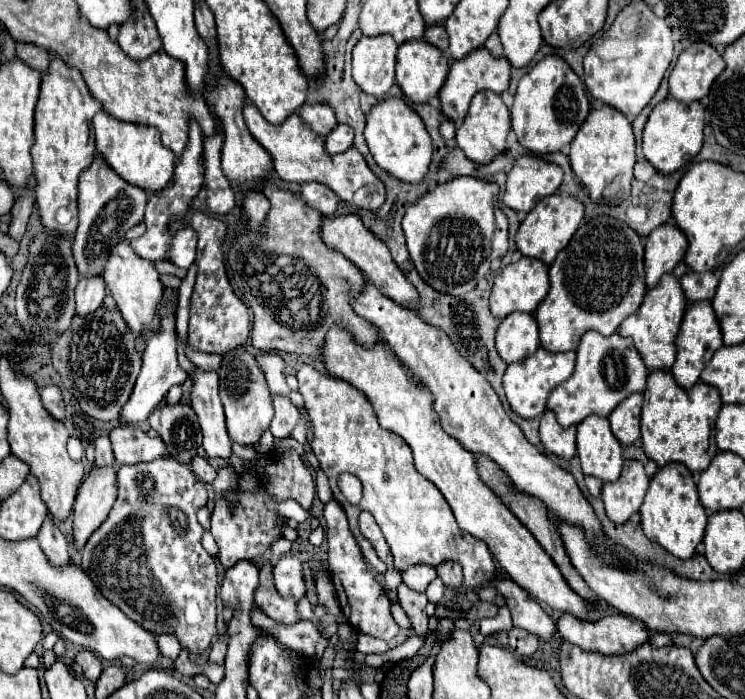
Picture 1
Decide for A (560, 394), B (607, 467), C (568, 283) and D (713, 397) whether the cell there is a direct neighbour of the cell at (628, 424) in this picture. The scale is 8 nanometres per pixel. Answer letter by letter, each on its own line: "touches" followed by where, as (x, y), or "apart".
A: touches (624, 399)
B: touches (613, 433)
C: apart
D: touches (640, 418)

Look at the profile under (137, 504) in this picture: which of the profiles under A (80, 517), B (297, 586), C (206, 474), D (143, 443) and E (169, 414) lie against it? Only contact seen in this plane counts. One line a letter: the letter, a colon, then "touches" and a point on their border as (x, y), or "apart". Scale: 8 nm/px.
A: touches (109, 510)
B: apart
C: touches (197, 476)
D: touches (142, 461)
E: touches (177, 460)

